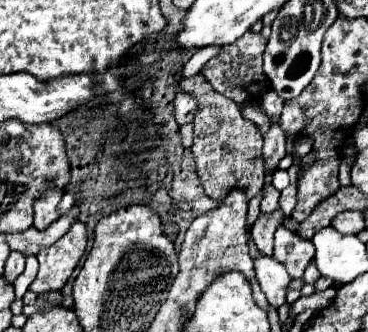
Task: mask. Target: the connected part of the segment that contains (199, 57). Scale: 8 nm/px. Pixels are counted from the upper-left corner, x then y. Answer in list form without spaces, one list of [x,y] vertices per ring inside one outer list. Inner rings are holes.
[[[209,45],[209,47],[205,47],[205,49],[199,49],[199,51],[187,61],[187,65],[185,65],[185,69],[183,69],[183,77],[197,75],[197,73],[205,67],[205,63],[219,53],[219,49],[221,49],[221,47],[217,47],[217,45]]]

